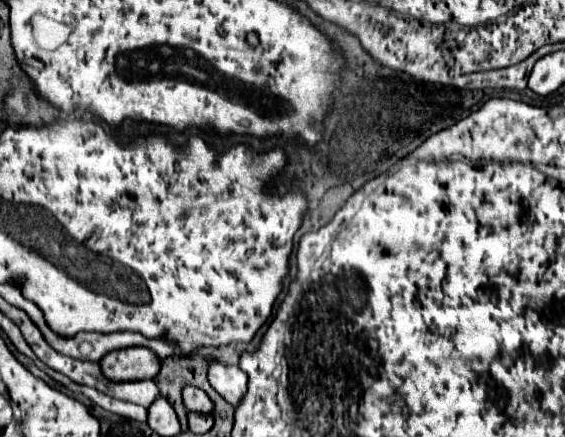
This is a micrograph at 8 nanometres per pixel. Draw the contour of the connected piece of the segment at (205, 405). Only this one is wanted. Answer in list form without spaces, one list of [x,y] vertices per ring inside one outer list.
[[[185,387],[183,389],[183,403],[189,411],[201,411],[201,413],[211,413],[213,403],[207,397],[205,391],[199,391],[197,387]]]

